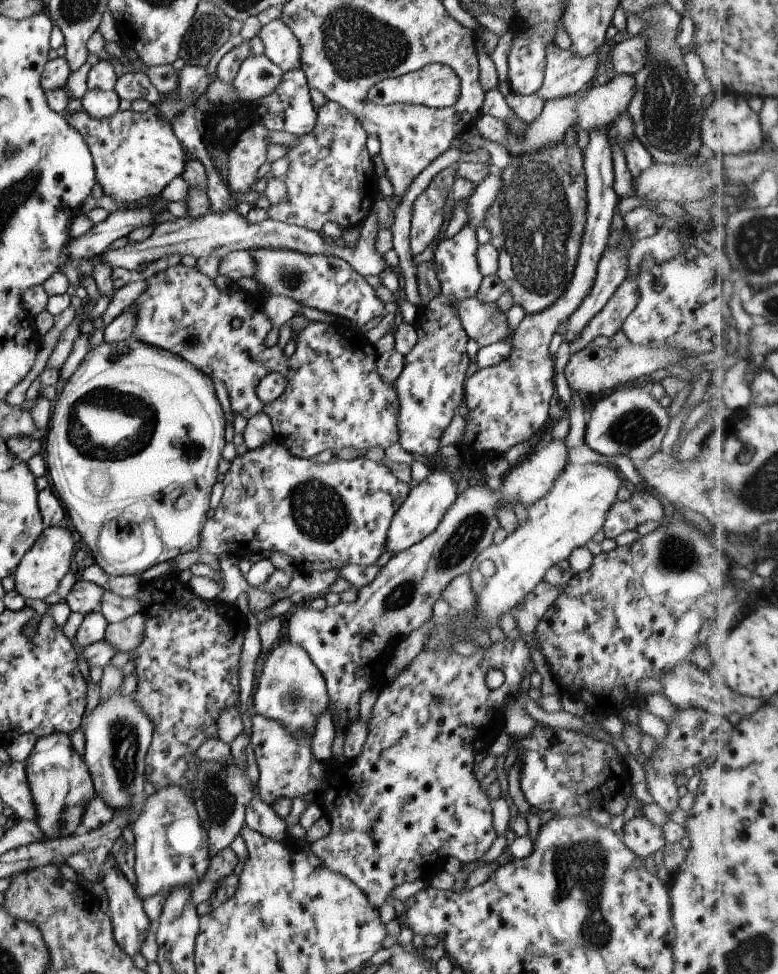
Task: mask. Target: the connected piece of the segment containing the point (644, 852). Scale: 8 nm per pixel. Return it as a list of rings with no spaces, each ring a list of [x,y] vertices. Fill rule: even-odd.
[[[643,816],[625,822],[621,840],[643,862],[665,846],[661,828]]]

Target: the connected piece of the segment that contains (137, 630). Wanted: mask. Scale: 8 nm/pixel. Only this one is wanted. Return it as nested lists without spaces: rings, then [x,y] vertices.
[[[135,612],[132,616],[117,623],[107,623],[104,640],[118,652],[133,651],[143,639],[144,614]]]

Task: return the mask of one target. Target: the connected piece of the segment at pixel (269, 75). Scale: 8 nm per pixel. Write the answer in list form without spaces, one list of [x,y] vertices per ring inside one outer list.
[[[263,54],[250,55],[238,67],[232,85],[240,100],[254,102],[268,96],[277,87],[282,72]]]

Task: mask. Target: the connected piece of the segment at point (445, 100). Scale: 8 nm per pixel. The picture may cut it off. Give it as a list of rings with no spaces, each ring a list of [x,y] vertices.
[[[434,63],[393,79],[384,79],[366,93],[364,100],[373,105],[408,103],[432,108],[444,108],[455,105],[459,94],[460,81],[453,70],[449,66]]]

